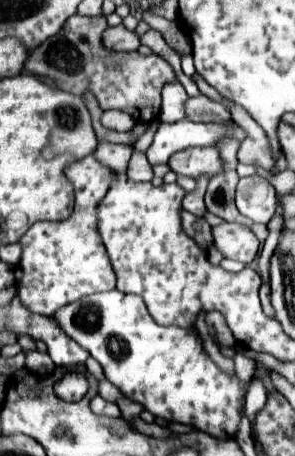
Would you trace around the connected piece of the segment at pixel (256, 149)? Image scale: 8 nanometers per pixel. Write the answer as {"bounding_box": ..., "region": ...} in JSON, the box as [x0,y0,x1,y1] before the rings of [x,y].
{"bounding_box":[231,104,277,174],"region":[[[231,104],[231,116],[243,130],[247,130],[247,138],[241,142],[237,152],[237,160],[241,164],[259,166],[271,174],[277,174],[275,160],[271,156],[271,146],[267,134],[263,134],[263,128],[259,128],[259,124],[239,104]]]}

